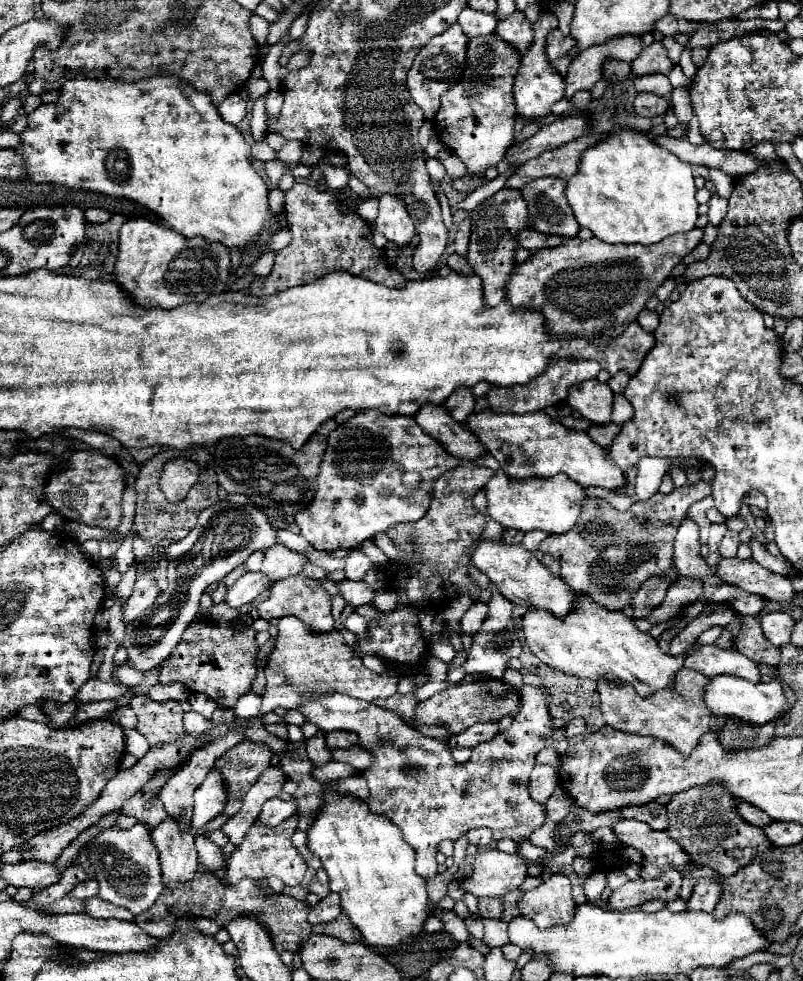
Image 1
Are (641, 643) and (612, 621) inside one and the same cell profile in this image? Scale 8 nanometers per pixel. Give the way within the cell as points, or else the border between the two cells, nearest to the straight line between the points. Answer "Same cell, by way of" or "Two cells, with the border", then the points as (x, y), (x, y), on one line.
Same cell, by way of (625, 629)

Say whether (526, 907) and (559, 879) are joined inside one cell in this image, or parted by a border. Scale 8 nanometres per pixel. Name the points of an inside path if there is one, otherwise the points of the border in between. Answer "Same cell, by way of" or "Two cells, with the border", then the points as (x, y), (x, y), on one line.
Same cell, by way of (549, 895)

